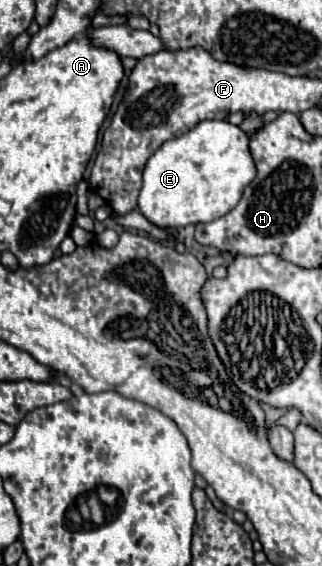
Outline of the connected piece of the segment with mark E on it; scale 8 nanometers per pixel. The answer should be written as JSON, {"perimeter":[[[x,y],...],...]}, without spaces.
{"perimeter":[[[203,120],[189,132],[163,142],[149,158],[139,192],[139,212],[163,228],[211,222],[237,206],[255,174],[249,134],[227,120]]]}

